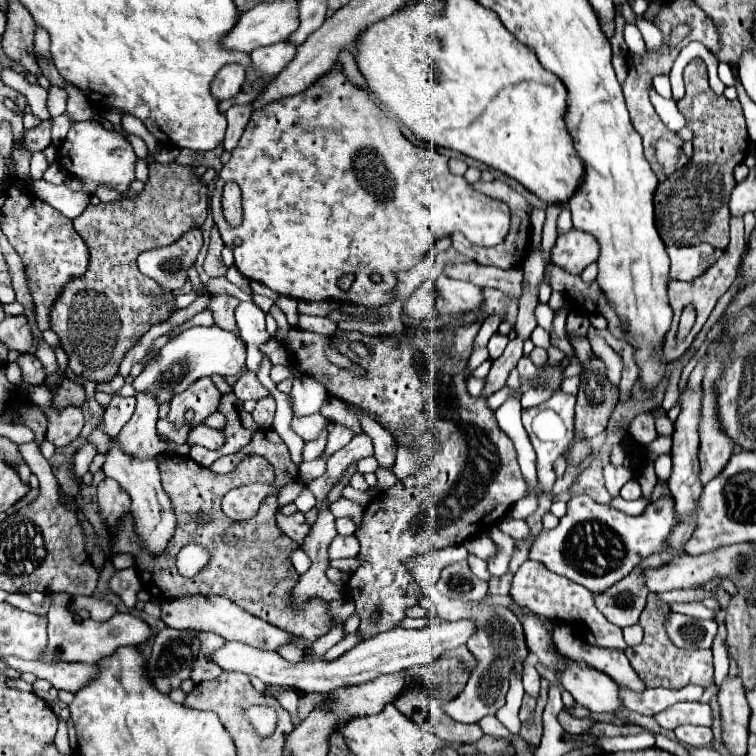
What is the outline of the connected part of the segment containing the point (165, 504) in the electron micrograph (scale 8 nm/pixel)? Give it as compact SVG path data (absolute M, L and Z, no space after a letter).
M115 439L109 441L109 449L107 449L105 457L107 457L107 461L103 465L103 473L107 477L115 479L131 497L131 515L135 519L133 521L135 535L137 535L141 547L149 555L157 555L157 557L163 555L167 549L167 543L175 535L175 511L173 511L169 495L161 487L157 461L155 459L139 461L139 459L131 459L129 455L123 455L123 451L119 451L119 445Z

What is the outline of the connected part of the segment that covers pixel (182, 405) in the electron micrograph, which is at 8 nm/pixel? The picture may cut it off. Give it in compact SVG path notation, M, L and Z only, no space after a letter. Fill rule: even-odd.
M199 379L199 383L193 383L185 393L175 395L175 399L171 399L171 409L169 409L167 421L175 423L175 425L185 423L189 429L195 429L211 413L217 411L219 399L221 399L221 393L217 391L215 383L211 379ZM187 409L195 411L195 417L191 421L185 421L185 417L183 417L183 413Z

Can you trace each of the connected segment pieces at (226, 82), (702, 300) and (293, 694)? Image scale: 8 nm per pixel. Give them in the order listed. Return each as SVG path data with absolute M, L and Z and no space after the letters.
M227 65L219 71L219 75L213 81L213 95L223 101L231 99L241 91L241 85L245 81L245 71L239 65Z
M731 217L729 247L723 251L723 255L717 259L717 263L715 263L703 277L693 279L691 283L687 283L687 281L669 281L669 301L671 301L671 307L673 307L673 313L675 313L675 317L673 317L673 327L671 327L671 331L669 331L669 339L665 341L665 349L663 349L663 351L665 351L665 359L667 359L669 363L671 363L671 361L677 361L677 359L687 351L687 347L689 347L689 345L685 345L683 341L679 341L679 345L673 345L673 343L675 343L677 325L679 325L679 315L683 313L683 309L685 309L687 305L691 305L691 307L695 309L695 315L697 315L697 317L695 317L695 325L693 325L693 331L691 331L691 333L697 335L697 333L701 331L703 323L707 321L709 313L711 313L713 307L717 305L719 297L721 297L721 295L731 287L731 283L735 281L741 253L743 253L743 219Z
M291 689L289 693L275 695L275 699L281 703L281 707L283 707L283 709L287 709L287 711L289 711L293 725L299 725L299 723L301 723L301 721L297 719L297 701L299 701L299 693L297 693L295 689Z

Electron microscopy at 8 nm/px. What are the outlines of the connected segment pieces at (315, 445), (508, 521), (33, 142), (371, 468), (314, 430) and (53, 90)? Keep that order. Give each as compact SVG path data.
M324 428L318 440L305 443L306 445L303 449L303 462L312 461L320 456L325 449L327 438L328 431L326 428Z
M503 517L499 523L497 523L497 527L503 531L503 533L507 533L507 535L511 535L511 537L515 537L515 539L527 539L529 537L529 527L527 527L527 523L525 521L521 521L521 519L513 519L513 517Z
M41 121L37 127L25 131L25 147L31 153L43 151L47 145L51 145L51 125L49 125L49 121Z
M369 456L357 462L356 471L362 474L374 473L379 468L374 456Z
M319 413L303 417L293 416L291 428L304 441L313 441L317 439L319 431L326 427L327 423L327 420Z
M51 85L49 87L49 95L47 95L47 109L51 117L63 115L65 113L65 105L67 105L67 91L61 87Z

